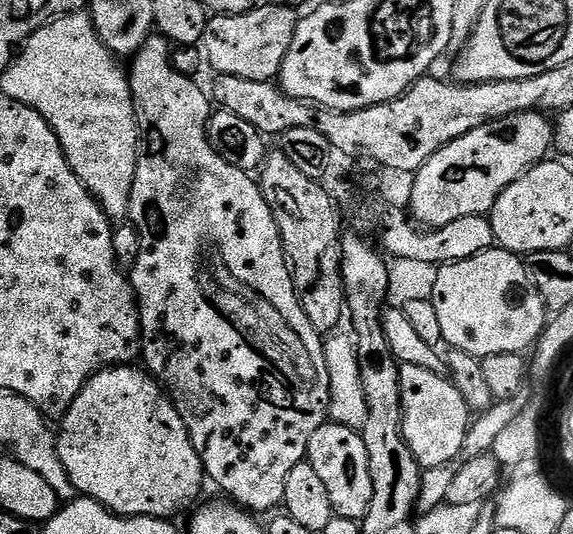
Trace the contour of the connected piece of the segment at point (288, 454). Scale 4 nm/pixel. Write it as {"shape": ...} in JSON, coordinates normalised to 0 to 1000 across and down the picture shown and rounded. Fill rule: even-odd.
{"shape":[[[264,66],[244,86],[223,122],[227,169],[234,187],[234,221],[241,232],[241,311],[227,360],[225,419],[244,440],[244,478],[234,487],[223,517],[234,552],[241,558],[241,596],[248,614],[246,674],[264,706],[290,730],[297,751],[307,762],[314,785],[321,785],[321,800],[335,822],[335,837],[353,861],[358,891],[366,893],[396,923],[407,944],[445,963],[459,964],[469,953],[487,951],[496,934],[496,904],[503,904],[503,890],[517,867],[534,861],[538,830],[545,815],[551,815],[557,800],[571,794],[576,770],[576,719],[572,717],[572,687],[569,685],[569,650],[564,625],[538,605],[538,590],[531,590],[531,575],[524,575],[524,560],[513,543],[513,524],[506,513],[506,494],[499,491],[499,472],[489,448],[489,425],[482,425],[482,410],[475,403],[475,388],[457,363],[457,348],[438,326],[419,313],[405,313],[398,298],[391,298],[370,275],[366,266],[366,215],[370,189],[360,174],[332,144],[323,144],[297,116],[298,79],[281,66]]]}

